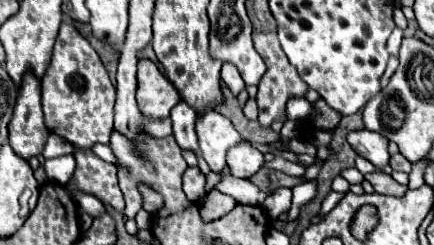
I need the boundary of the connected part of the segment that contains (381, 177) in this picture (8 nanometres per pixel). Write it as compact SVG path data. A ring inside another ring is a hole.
M382 171L368 173L366 175L366 181L370 181L372 187L376 189L376 193L380 193L380 195L396 195L396 197L402 197L408 191L404 185L396 183L390 175L386 175Z

